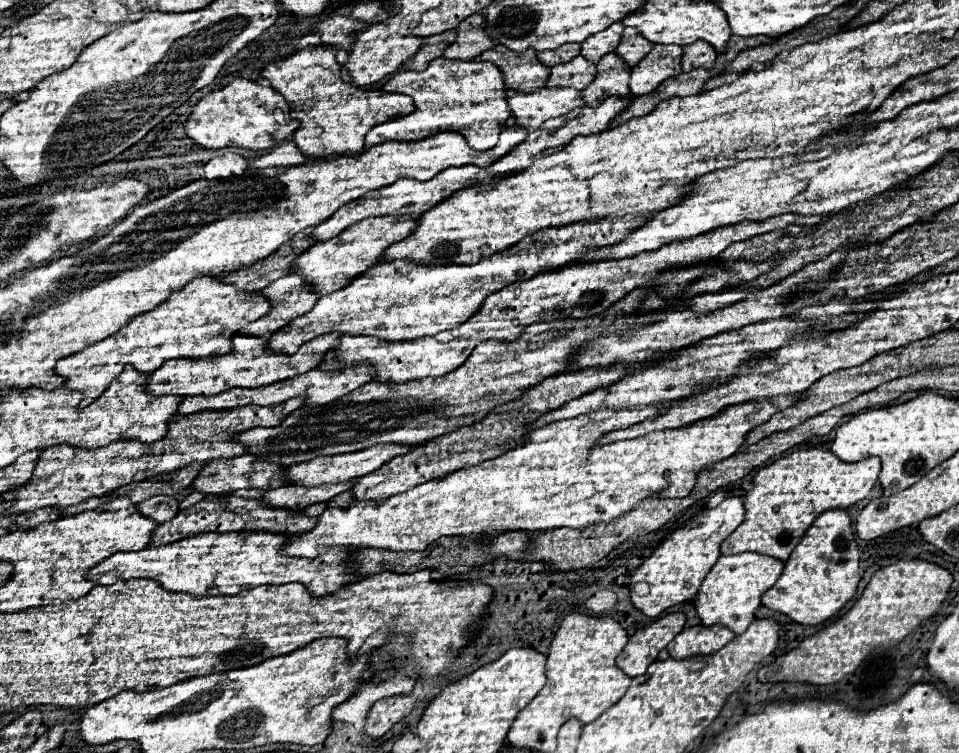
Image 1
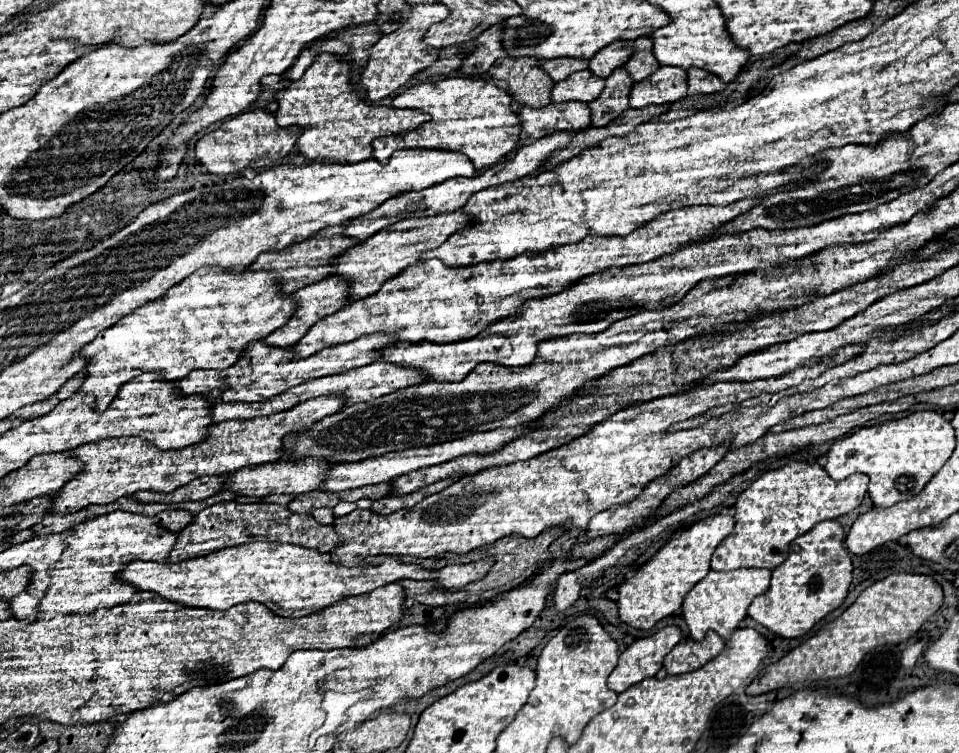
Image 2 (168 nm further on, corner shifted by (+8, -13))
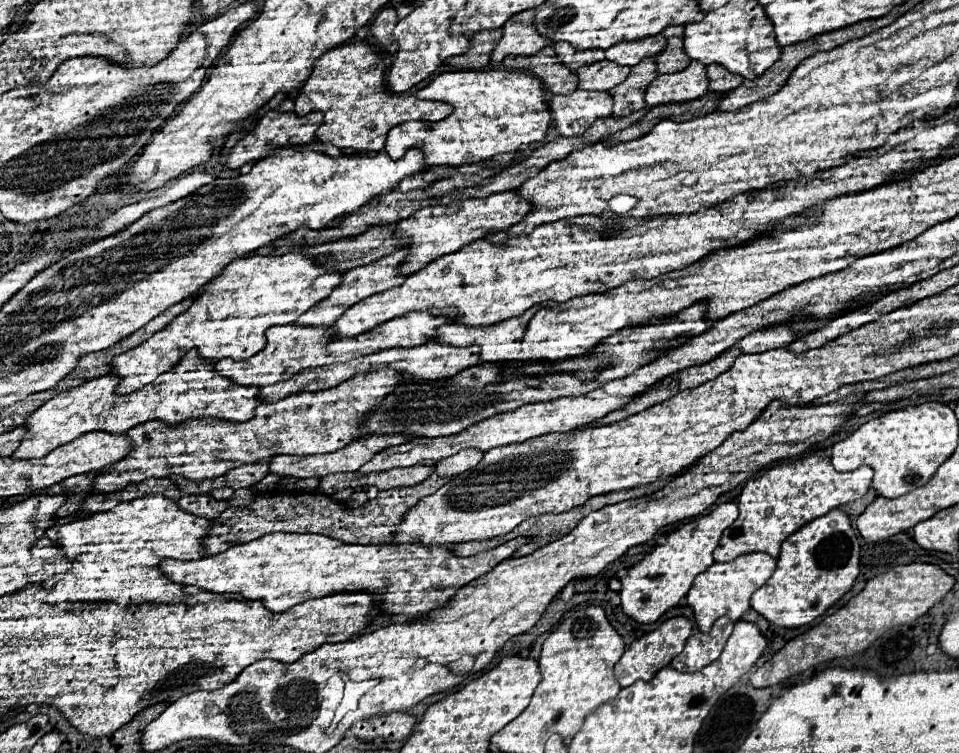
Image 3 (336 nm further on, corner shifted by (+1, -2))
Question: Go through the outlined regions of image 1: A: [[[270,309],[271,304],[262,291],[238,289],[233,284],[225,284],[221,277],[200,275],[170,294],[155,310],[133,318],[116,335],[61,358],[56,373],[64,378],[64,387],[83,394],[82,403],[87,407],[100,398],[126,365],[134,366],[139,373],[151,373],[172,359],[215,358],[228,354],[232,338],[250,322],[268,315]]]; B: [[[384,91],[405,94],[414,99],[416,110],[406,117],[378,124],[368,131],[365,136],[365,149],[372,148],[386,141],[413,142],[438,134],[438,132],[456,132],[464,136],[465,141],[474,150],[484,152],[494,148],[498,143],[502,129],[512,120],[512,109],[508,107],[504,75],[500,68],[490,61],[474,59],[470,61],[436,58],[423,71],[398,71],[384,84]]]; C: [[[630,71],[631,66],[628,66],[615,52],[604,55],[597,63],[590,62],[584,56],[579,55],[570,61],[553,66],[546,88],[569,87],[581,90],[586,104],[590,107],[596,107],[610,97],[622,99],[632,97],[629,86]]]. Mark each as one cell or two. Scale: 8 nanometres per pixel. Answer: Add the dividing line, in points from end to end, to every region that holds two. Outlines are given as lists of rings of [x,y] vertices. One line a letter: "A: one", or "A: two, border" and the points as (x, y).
A: one
B: one
C: two, border (597, 63), (595, 76), (583, 91)

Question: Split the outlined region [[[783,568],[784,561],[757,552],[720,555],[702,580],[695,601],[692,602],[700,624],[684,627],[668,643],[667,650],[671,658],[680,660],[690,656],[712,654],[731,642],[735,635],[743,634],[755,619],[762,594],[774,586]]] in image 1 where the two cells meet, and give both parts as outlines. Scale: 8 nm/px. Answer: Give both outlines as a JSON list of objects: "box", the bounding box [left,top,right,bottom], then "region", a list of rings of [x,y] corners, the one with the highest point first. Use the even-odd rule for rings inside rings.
[{"box":[694,552,784,635],"region":[[[743,552],[737,555],[720,555],[718,561],[706,574],[698,590],[694,605],[701,625],[721,625],[735,635],[743,634],[755,619],[761,597],[772,588],[782,574],[784,561],[757,552]]]},{"box":[667,625,735,660],"region":[[[697,625],[684,627],[673,640],[668,643],[667,650],[671,658],[677,660],[690,656],[708,655],[721,650],[724,645],[734,639],[735,634],[729,628],[714,625]]]}]

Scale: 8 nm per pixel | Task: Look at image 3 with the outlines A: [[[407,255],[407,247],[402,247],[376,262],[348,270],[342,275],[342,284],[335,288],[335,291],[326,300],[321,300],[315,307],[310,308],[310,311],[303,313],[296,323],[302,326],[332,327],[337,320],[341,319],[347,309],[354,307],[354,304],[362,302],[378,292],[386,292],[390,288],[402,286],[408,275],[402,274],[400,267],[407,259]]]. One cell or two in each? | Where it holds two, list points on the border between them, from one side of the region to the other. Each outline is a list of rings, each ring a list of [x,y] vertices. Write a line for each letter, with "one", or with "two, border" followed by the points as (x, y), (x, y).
A: one

